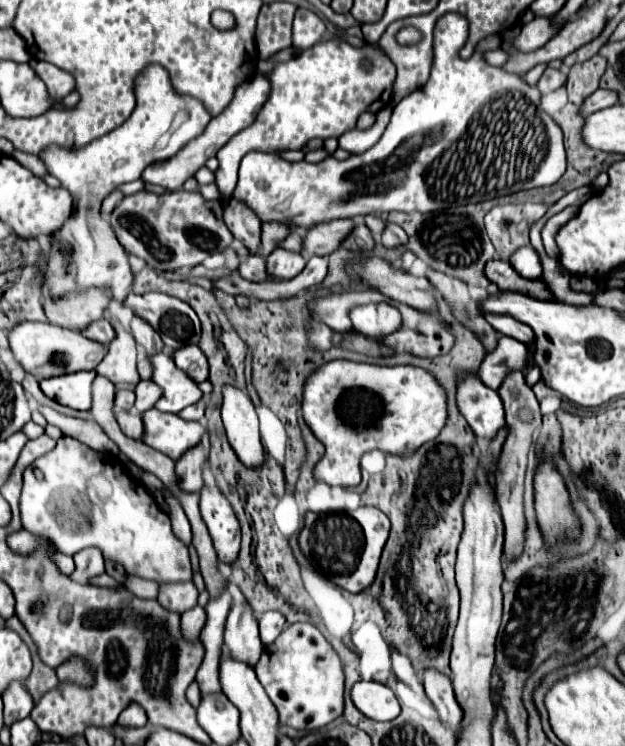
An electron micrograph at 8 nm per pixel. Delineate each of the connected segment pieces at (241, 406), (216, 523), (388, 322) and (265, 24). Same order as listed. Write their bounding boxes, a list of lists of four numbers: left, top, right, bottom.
[[223,386,265,468],[201,486,241,566],[351,304,401,338],[255,2,297,58]]

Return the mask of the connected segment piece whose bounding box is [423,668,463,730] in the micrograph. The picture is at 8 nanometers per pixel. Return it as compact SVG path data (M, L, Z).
M425 668L423 670L423 684L425 684L425 692L427 692L429 700L435 704L435 708L439 712L439 720L447 728L457 730L463 720L463 712L455 700L451 680L435 668Z

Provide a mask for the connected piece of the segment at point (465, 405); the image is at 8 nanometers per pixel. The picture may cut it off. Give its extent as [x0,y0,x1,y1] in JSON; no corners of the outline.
[457,372,505,440]

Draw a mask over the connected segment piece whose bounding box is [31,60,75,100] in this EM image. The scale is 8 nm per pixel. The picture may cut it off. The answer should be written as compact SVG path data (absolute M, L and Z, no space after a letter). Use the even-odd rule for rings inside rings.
M31 60L31 66L35 68L35 72L41 76L41 80L47 84L47 92L49 98L53 100L61 100L65 98L69 92L73 92L75 88L75 80L69 72L59 70L57 66L49 64L49 62L39 62L39 60Z

